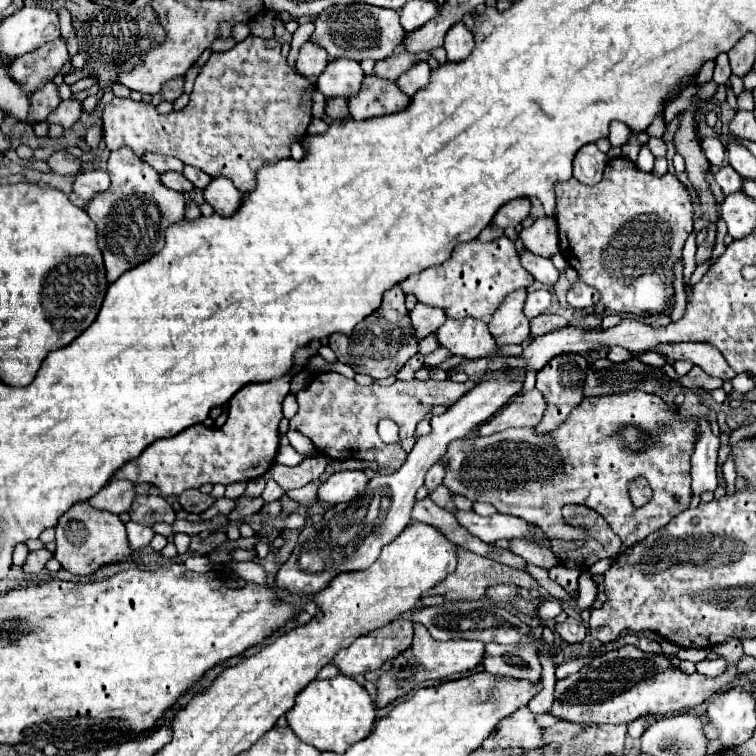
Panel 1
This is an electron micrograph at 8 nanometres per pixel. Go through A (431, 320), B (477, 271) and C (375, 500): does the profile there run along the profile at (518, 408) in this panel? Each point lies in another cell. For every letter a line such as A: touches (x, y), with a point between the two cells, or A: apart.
A: apart
B: apart
C: touches (494, 414)

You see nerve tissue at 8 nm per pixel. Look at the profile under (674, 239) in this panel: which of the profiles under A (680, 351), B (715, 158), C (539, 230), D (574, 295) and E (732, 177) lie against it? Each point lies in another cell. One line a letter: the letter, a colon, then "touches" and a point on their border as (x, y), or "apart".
A: apart
B: apart
C: touches (557, 234)
D: touches (592, 287)
E: apart

